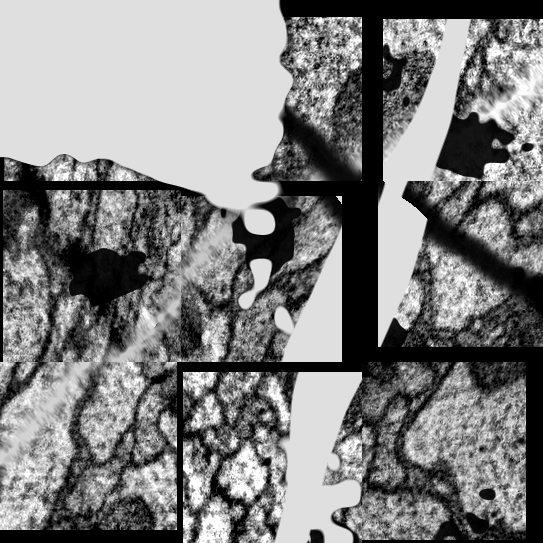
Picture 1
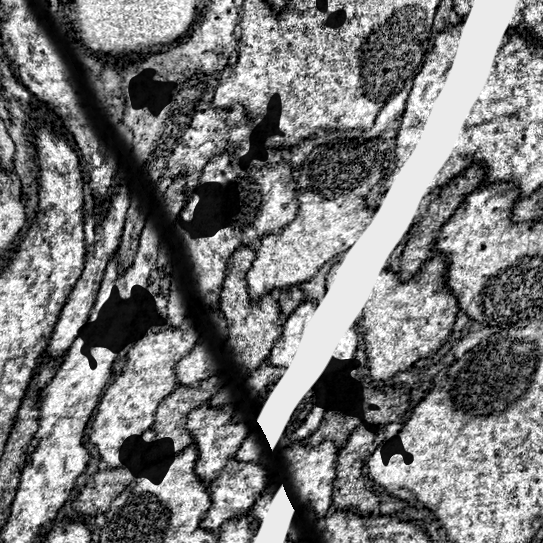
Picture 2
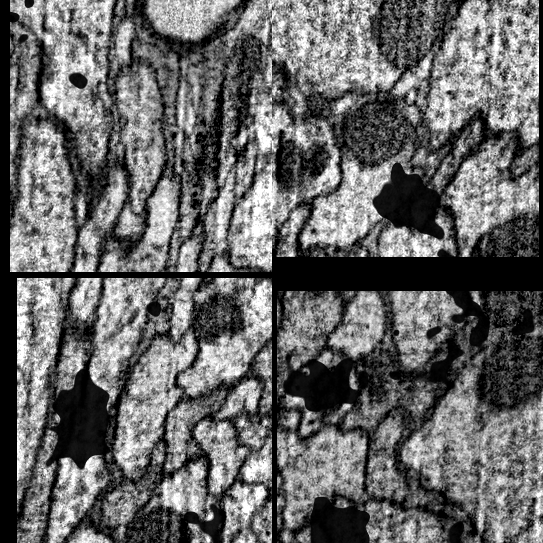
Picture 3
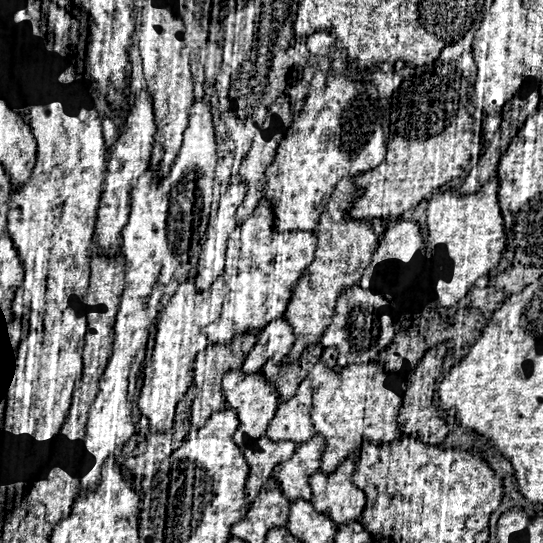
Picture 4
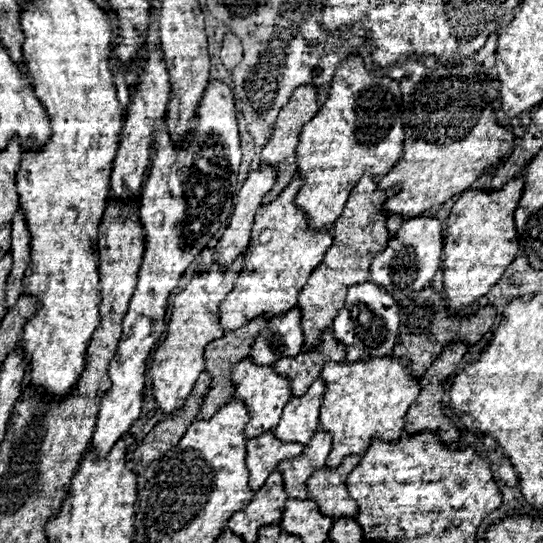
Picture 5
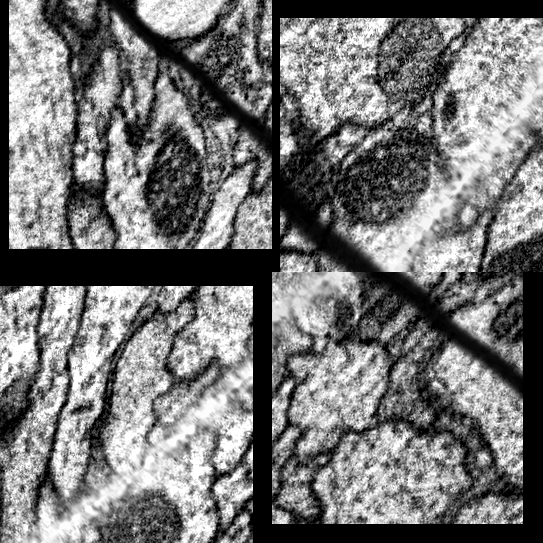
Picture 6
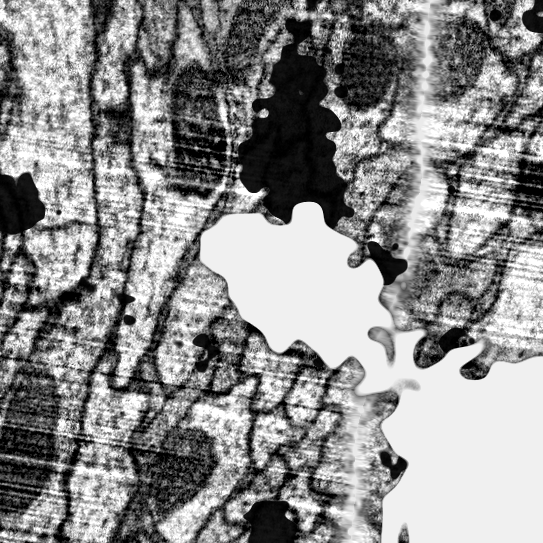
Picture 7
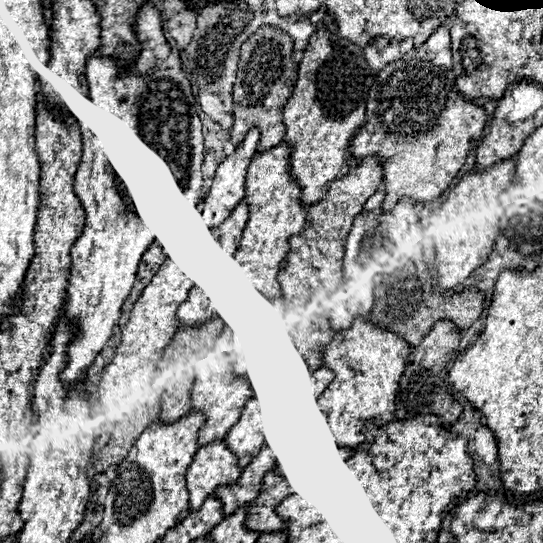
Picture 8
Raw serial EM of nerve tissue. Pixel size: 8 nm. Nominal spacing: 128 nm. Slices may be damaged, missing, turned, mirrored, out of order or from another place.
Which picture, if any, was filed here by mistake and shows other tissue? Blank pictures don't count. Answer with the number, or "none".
none

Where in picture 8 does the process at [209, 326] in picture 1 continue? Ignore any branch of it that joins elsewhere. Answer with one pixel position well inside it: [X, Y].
[274, 197]

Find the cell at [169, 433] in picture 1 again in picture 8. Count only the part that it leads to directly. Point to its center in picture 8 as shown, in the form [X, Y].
[220, 394]

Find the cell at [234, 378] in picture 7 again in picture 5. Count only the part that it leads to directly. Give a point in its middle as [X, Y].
[222, 355]

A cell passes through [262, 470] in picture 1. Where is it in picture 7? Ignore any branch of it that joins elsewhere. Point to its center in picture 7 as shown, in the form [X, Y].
[302, 404]

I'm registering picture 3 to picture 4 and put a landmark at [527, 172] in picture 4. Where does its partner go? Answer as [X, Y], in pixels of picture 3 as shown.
[487, 187]

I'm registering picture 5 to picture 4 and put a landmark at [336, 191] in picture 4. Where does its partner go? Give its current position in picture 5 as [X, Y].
[347, 200]

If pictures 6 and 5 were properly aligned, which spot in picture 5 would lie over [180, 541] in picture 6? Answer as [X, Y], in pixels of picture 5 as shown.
[219, 487]

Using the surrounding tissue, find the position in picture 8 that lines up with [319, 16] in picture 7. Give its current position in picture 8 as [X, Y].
[289, 44]

